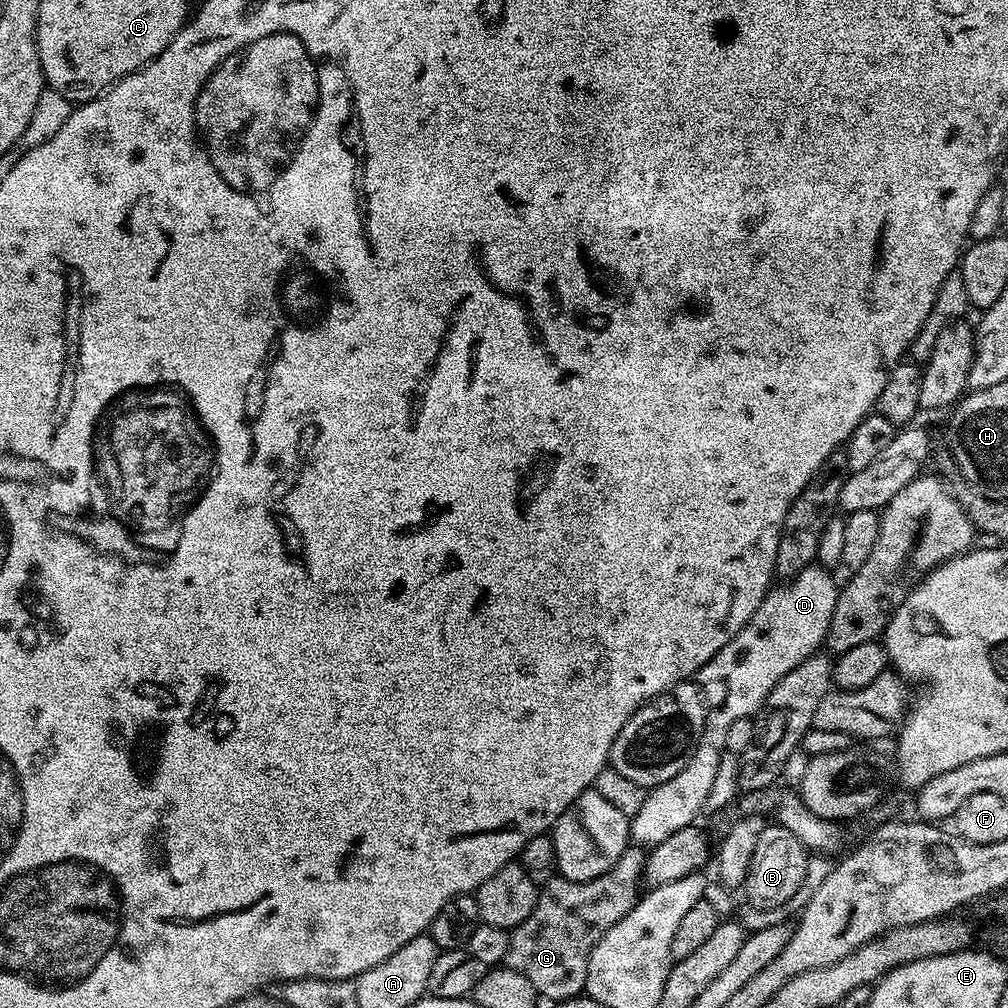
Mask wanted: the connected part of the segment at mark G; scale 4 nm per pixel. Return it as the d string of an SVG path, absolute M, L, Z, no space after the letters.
M630 846L622 854L622 858L618 858L618 862L614 862L614 866L606 870L606 874L587 880L585 884L567 880L565 876L559 874L545 882L536 893L536 905L534 910L530 910L530 918L526 918L519 926L511 929L510 946L504 959L506 967L522 974L522 978L528 979L530 986L534 986L536 993L543 999L545 996L548 1000L559 1002L572 1000L581 995L586 986L586 970L594 946L598 946L602 934L606 934L610 926L622 922L622 918L626 918L626 914L634 910L636 901L642 895L645 857L643 847Z

